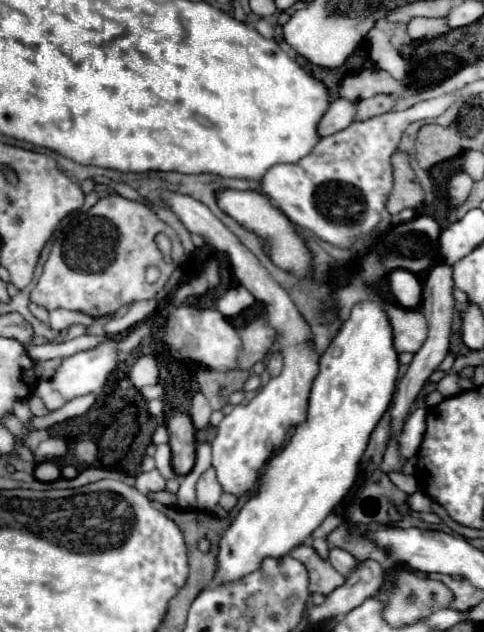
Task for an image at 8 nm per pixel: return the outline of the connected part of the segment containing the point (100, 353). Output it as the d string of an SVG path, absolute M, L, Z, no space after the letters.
M114 341L102 343L102 345L98 345L96 349L90 349L90 351L76 353L72 357L66 357L48 381L38 381L38 385L34 389L34 395L42 399L42 403L48 411L58 411L60 407L64 407L74 397L88 395L88 393L94 393L94 391L102 389L108 375L114 371L116 363L118 361L116 361L116 343Z

